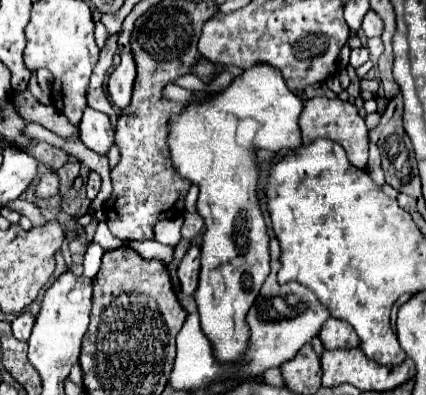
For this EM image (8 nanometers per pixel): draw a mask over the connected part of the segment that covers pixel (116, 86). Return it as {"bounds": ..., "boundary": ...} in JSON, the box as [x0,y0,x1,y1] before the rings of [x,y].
{"bounds":[108,52,136,112],"boundary":[[[130,52],[122,54],[120,64],[112,70],[112,74],[108,78],[108,96],[110,96],[110,102],[116,106],[118,112],[122,112],[130,104],[134,78],[136,78],[134,58]]]}

